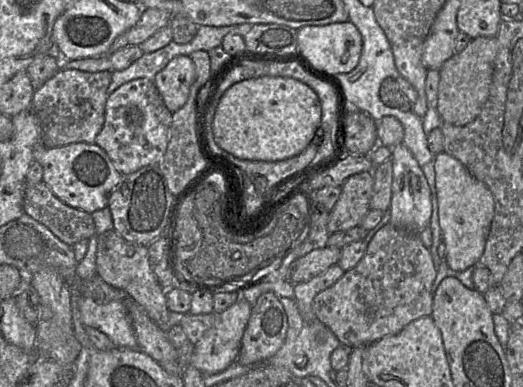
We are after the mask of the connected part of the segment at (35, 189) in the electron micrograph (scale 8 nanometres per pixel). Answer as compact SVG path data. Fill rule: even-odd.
M42 181L35 184L26 182L23 209L69 246L95 235L91 214L64 204Z

